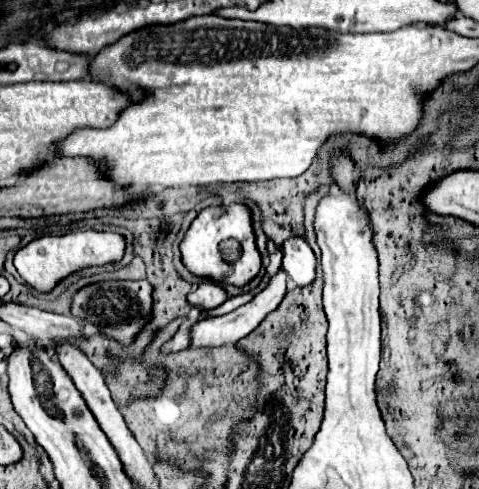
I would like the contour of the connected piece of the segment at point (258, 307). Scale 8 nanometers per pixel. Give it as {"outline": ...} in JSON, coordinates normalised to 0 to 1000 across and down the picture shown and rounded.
{"outline":[[[582,552],[566,569],[562,585],[549,597],[541,597],[520,622],[495,630],[491,638],[478,638],[478,642],[453,646],[453,650],[432,650],[432,654],[411,658],[407,671],[403,671],[403,699],[399,699],[399,708],[407,708],[407,712],[411,708],[466,708],[466,703],[491,703],[491,699],[499,699],[503,691],[511,691],[516,683],[524,683],[553,654],[553,646],[566,642],[587,622],[591,605],[595,605],[595,581],[599,581],[599,560],[591,552]]]}

